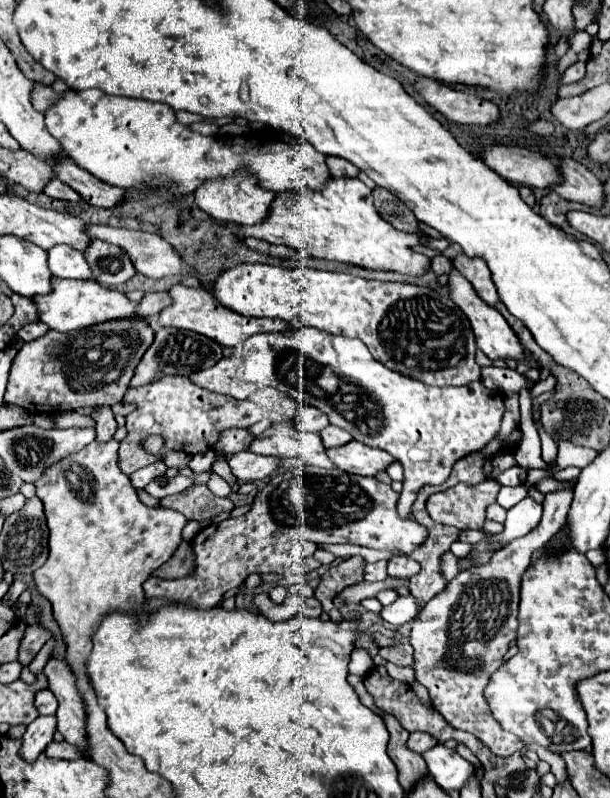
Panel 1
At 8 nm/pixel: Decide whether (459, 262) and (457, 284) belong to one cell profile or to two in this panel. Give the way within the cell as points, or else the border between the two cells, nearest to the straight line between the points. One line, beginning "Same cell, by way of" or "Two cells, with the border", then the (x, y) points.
Two cells, with the border (453, 266), (470, 281), (471, 286), (482, 301), (495, 307)

